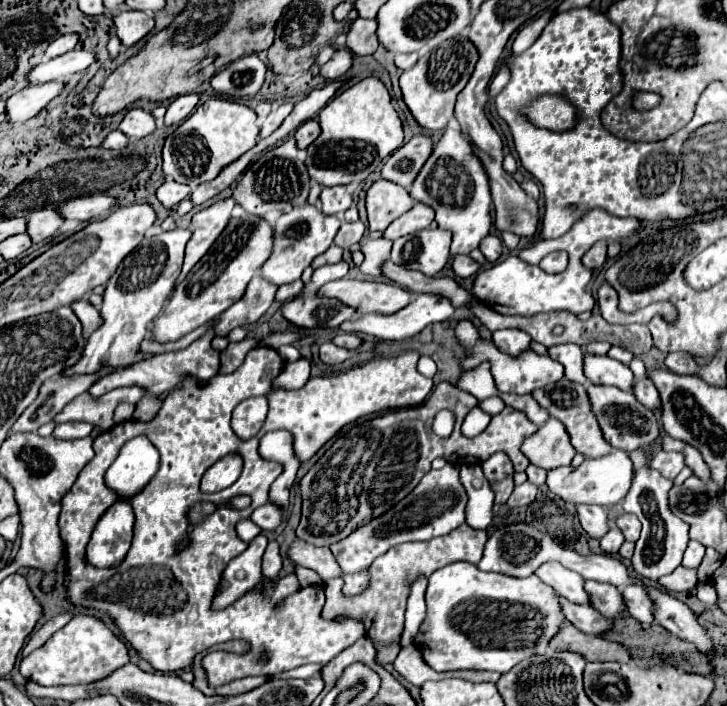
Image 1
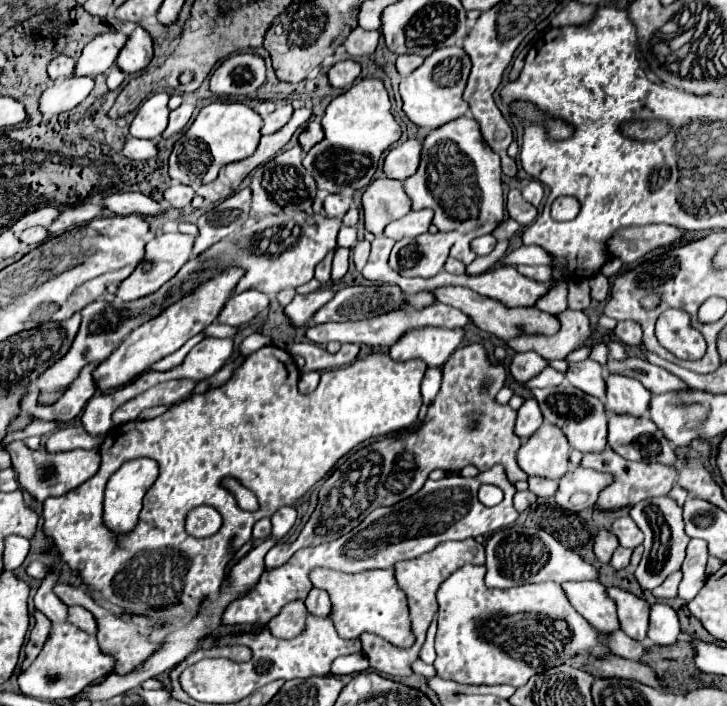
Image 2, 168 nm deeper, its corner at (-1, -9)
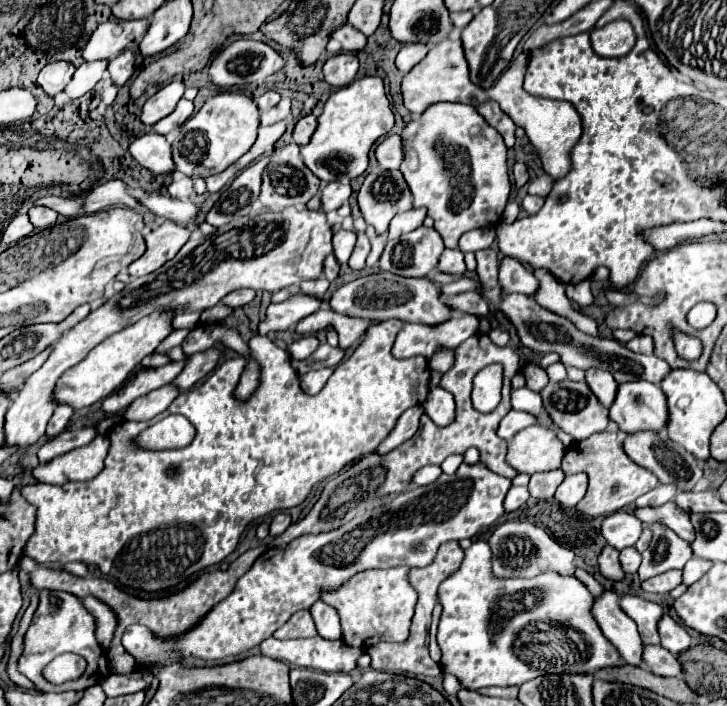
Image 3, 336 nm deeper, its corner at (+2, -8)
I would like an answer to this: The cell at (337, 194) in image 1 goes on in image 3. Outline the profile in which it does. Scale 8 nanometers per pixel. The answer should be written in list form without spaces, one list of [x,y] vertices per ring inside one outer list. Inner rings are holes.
[[[327,183],[327,187],[323,189],[321,195],[321,205],[325,213],[337,211],[351,195],[351,187],[349,185],[341,185],[341,183]]]

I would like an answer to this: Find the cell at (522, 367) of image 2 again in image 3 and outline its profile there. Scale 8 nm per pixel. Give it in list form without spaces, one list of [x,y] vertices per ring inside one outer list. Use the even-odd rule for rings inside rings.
[[[527,361],[523,367],[521,367],[521,373],[525,375],[525,381],[527,381],[527,387],[531,391],[541,391],[545,385],[547,385],[547,373],[543,367],[539,367],[537,361]]]

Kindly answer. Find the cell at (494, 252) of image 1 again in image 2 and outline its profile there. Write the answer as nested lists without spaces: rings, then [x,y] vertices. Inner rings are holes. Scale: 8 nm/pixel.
[[[492,234],[478,236],[476,240],[470,242],[470,248],[472,248],[472,250],[484,250],[484,252],[476,252],[478,256],[486,256],[486,254],[490,254],[490,252],[494,250],[494,246],[496,246],[496,238],[494,238]]]

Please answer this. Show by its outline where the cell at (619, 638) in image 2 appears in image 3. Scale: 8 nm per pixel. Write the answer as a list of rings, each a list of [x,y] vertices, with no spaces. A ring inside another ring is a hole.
[[[643,645],[641,665],[651,669],[655,675],[663,677],[681,677],[681,665],[675,655],[671,655],[661,645]]]

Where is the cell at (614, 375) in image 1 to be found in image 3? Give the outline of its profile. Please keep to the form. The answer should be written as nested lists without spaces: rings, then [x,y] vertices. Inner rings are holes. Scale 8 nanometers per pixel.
[[[649,381],[621,383],[609,417],[623,433],[635,431],[661,431],[667,423],[667,401],[661,387]]]

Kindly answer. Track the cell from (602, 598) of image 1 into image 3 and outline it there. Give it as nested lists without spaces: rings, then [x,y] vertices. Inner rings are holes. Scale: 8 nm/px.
[[[621,595],[619,607],[623,607],[623,611],[637,623],[643,643],[659,643],[657,621],[663,609],[657,603],[645,601],[637,595]]]

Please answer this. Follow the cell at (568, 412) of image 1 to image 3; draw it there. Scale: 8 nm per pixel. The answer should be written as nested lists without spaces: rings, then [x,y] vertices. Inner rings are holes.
[[[569,379],[559,381],[559,383],[549,383],[543,391],[543,407],[549,413],[551,421],[555,423],[557,429],[565,431],[567,435],[571,435],[575,441],[579,439],[587,439],[593,433],[605,431],[607,423],[609,423],[609,409],[603,407],[595,395],[591,393],[591,389],[585,383],[573,383]]]

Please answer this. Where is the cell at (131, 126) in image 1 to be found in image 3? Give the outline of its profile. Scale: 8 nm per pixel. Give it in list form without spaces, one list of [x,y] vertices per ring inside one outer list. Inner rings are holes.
[[[173,81],[173,83],[169,83],[169,85],[165,85],[163,89],[159,89],[159,91],[157,91],[153,97],[149,97],[147,103],[143,105],[141,123],[153,127],[159,119],[163,119],[165,115],[169,115],[169,113],[175,109],[177,101],[181,99],[183,91],[185,91],[185,85],[183,85],[183,83],[177,83],[177,81]]]

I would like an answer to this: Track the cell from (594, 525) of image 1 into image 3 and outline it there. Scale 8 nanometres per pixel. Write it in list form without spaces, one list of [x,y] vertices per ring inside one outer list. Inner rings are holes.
[[[605,545],[601,555],[599,555],[599,571],[603,577],[611,579],[611,581],[617,581],[617,579],[623,579],[623,569],[621,569],[621,563],[619,563],[619,551],[611,545]]]

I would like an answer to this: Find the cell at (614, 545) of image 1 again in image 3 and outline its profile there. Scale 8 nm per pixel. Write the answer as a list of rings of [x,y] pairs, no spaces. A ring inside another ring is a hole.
[[[627,547],[627,549],[621,551],[619,561],[621,561],[621,567],[623,567],[625,573],[637,573],[639,563],[641,563],[641,555],[637,553],[635,547]]]

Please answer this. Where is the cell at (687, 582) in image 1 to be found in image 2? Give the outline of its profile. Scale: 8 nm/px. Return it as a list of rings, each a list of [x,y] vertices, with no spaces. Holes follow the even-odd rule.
[[[676,572],[672,576],[668,576],[658,588],[652,590],[652,594],[656,598],[676,598],[678,596],[678,584],[682,580],[682,572]]]

